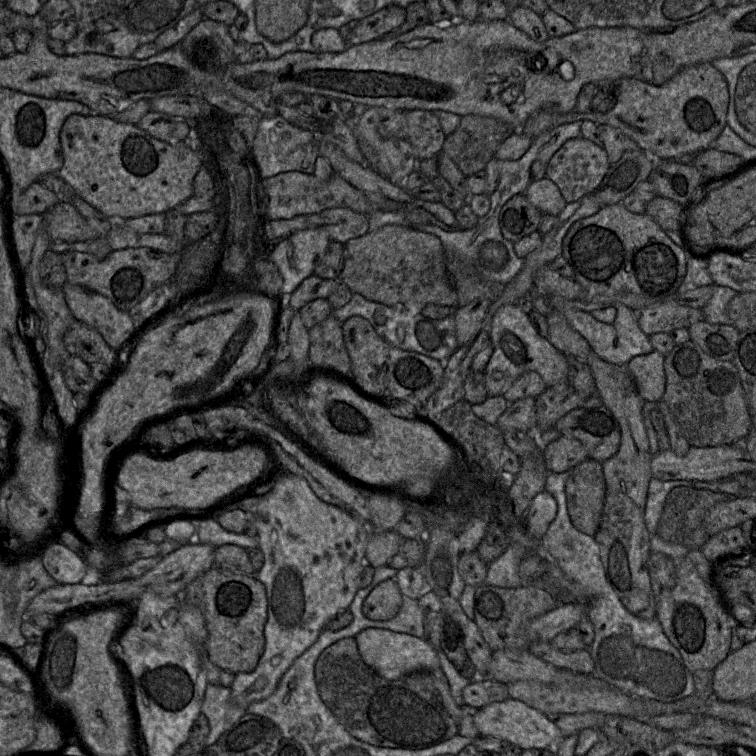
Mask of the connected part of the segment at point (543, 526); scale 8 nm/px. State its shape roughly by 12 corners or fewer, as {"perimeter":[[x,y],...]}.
{"perimeter":[[545,490],[524,517],[538,543],[554,520],[556,500]]}

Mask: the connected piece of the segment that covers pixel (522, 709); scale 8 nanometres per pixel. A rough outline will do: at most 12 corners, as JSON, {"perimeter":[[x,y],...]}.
{"perimeter":[[511,697],[480,708],[481,736],[522,750],[565,738],[547,715]]}

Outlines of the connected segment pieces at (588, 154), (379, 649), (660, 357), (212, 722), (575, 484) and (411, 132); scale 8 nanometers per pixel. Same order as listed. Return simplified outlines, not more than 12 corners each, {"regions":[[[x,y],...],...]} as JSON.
{"regions":[[[567,140],[545,177],[567,204],[599,186],[610,163],[603,147]],[[379,628],[355,636],[386,680],[440,667],[425,640]],[[655,349],[626,367],[645,402],[665,392],[665,356]],[[208,683],[201,713],[210,727],[204,746],[216,743],[246,714],[230,687]],[[587,458],[565,483],[567,512],[594,537],[605,490],[600,462]],[[405,111],[418,161],[436,157],[446,135],[432,111]]]}

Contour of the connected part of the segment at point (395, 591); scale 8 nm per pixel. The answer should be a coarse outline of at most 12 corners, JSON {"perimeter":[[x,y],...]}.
{"perimeter":[[393,579],[379,583],[362,605],[373,621],[394,618],[403,595]]}

